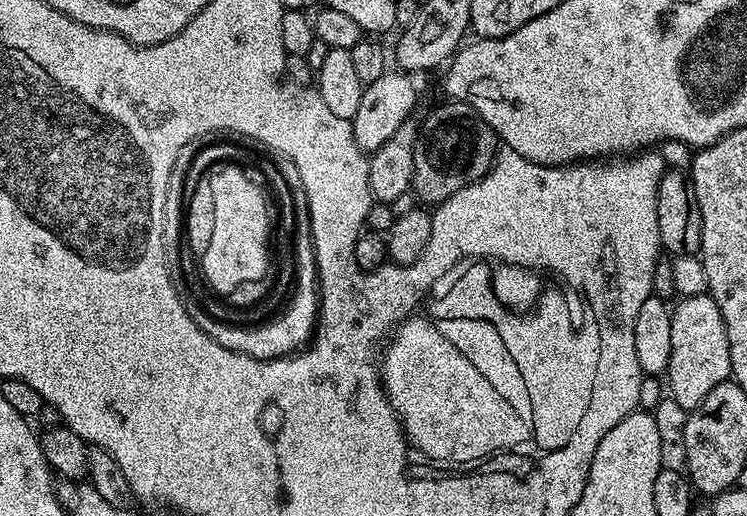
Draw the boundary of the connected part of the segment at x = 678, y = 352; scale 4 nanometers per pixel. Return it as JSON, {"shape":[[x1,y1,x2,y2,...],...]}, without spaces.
{"shape":[[686,296,676,302,670,322,670,362,666,373,666,388,678,405,691,410,698,407,702,398,714,390,714,386,731,377,730,342,722,322,722,310,718,310,718,302,714,302,712,296]]}

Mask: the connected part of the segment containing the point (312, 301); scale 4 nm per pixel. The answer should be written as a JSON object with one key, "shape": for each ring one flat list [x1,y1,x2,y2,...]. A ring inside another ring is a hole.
{"shape":[[275,153,274,163,286,180,286,186,293,196,293,212,296,215,295,229,295,258,296,276,291,287,291,293,279,314,272,316,263,323,251,326,229,326,213,318,203,303,195,299,184,300,186,314,200,329,218,346,226,346,226,350,234,350,246,354,250,358,259,360,277,360,280,356,289,355,307,345,315,331,316,322,320,319,320,279,314,258,314,242,312,241,312,227,310,226,310,206,306,202,306,186,302,186,302,177,298,174,298,166,286,154]]}

